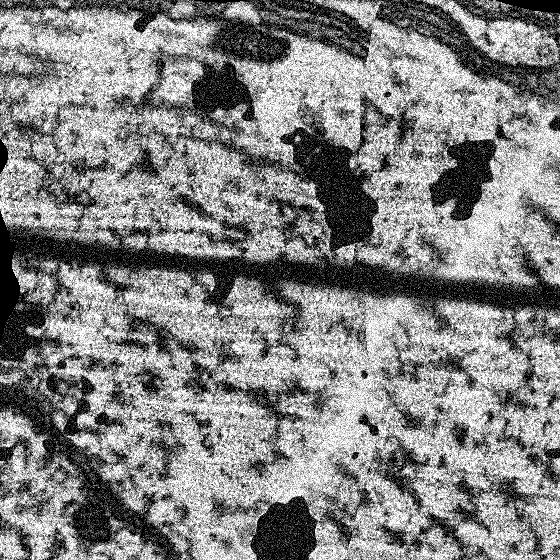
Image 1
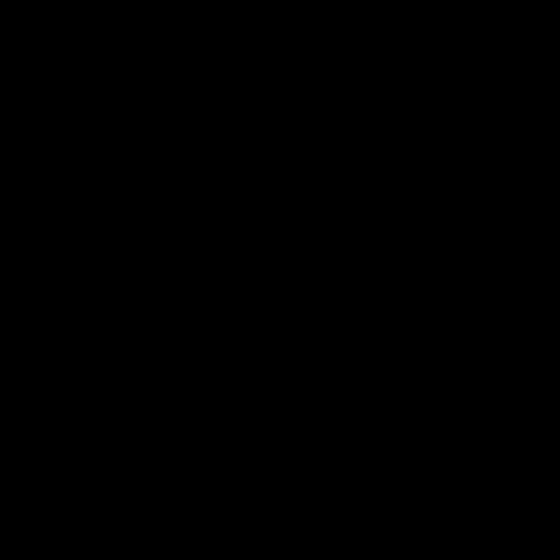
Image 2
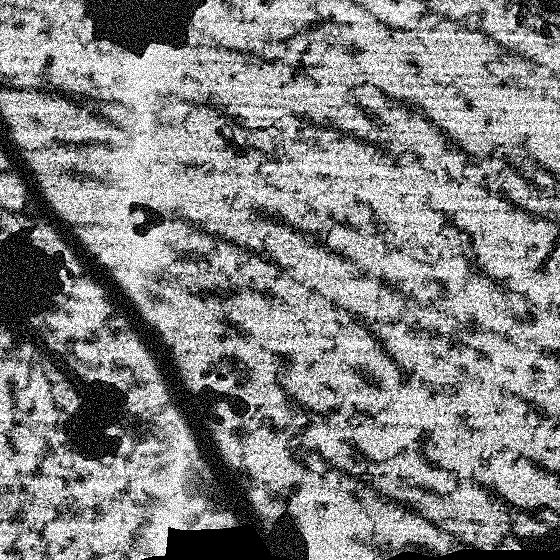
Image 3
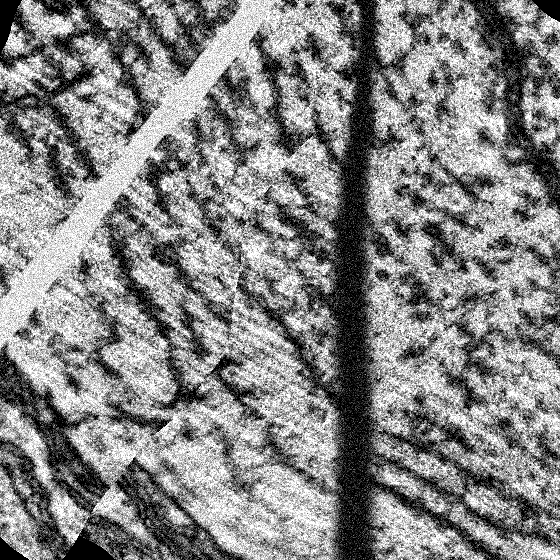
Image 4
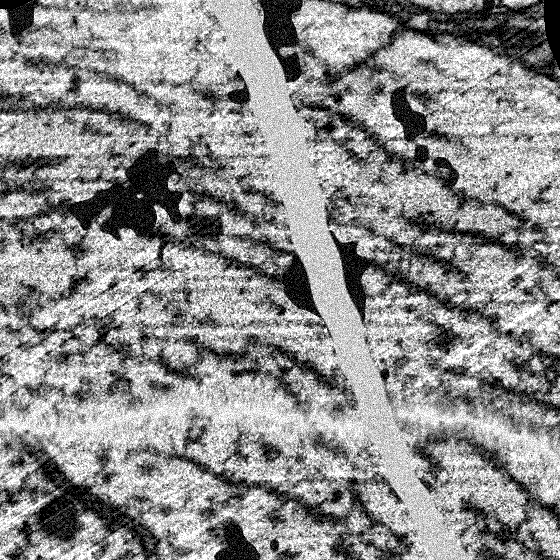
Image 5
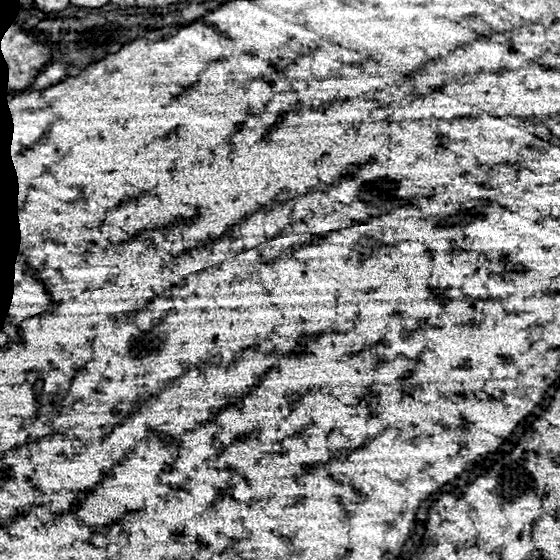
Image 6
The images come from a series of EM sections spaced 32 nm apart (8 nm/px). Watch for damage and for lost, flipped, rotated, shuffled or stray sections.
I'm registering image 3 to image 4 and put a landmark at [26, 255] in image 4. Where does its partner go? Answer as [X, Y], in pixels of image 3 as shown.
[495, 78]

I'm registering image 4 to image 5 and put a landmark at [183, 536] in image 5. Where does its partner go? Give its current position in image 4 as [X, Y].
[473, 97]

